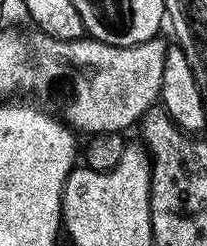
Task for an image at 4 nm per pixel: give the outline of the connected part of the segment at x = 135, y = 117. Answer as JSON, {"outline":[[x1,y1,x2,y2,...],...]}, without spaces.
{"outline":[[156,36,136,46,110,46,104,42,82,45,82,51,87,53,93,65,89,67,89,77,81,78,81,84,75,84,79,86,79,104,67,106,71,114,69,124,74,131,85,132,84,135,87,136,126,131,126,126,131,126,134,122,136,125,159,102,161,72,165,68,165,52,168,47,168,43,161,39,162,37]]}

